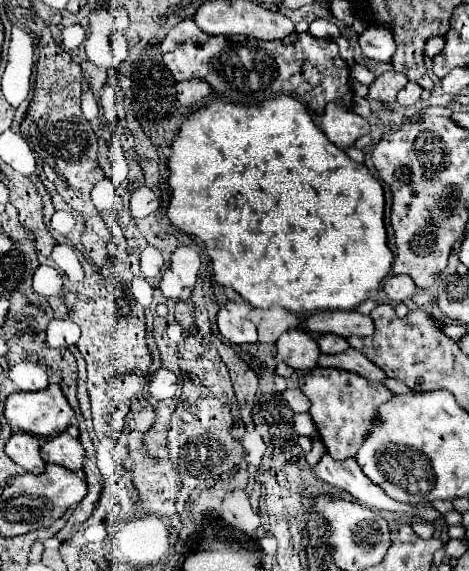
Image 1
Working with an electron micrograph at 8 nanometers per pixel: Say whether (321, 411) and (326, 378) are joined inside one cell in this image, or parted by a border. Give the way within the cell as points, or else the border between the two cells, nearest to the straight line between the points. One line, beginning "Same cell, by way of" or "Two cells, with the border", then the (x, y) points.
Same cell, by way of (322, 395)

